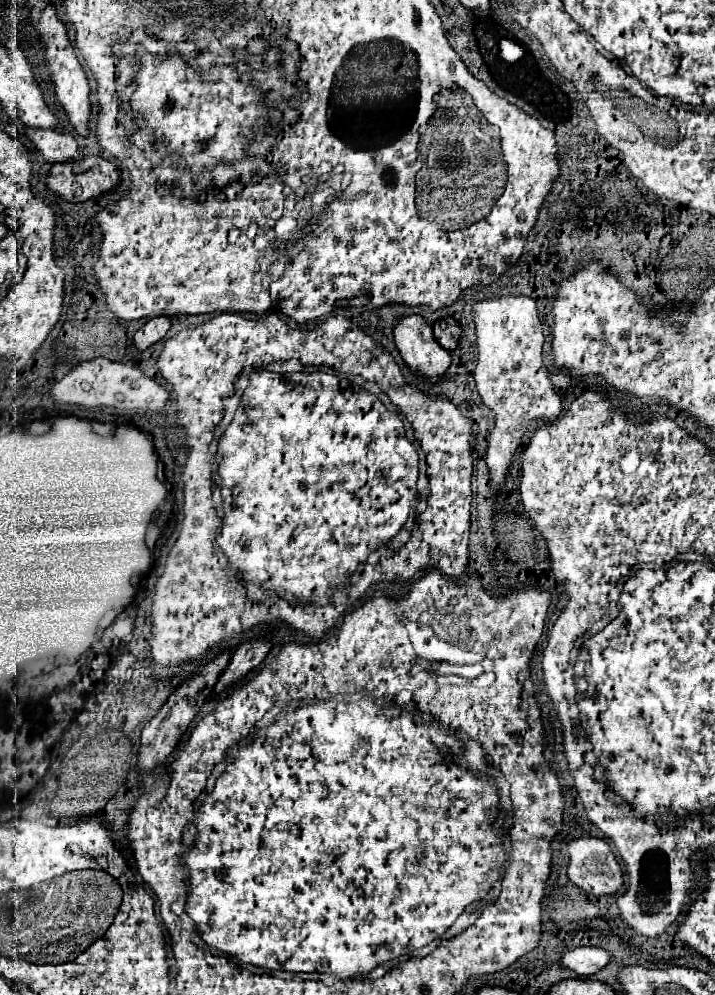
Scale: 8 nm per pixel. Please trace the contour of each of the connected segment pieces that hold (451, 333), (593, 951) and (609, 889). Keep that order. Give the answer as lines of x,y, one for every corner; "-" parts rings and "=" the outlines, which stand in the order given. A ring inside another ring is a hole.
444,318
434,324
434,336
446,350
456,350
460,334
462,334
462,330
454,318
=
586,946
586,948
574,948
568,950
562,960
560,960
566,968
578,972
580,976
590,976
600,972
602,968
606,968
612,960
610,960
610,952
604,948
594,948
594,946
=
578,838
568,844
570,868
568,878
594,896
614,896
624,874
610,846
600,838

